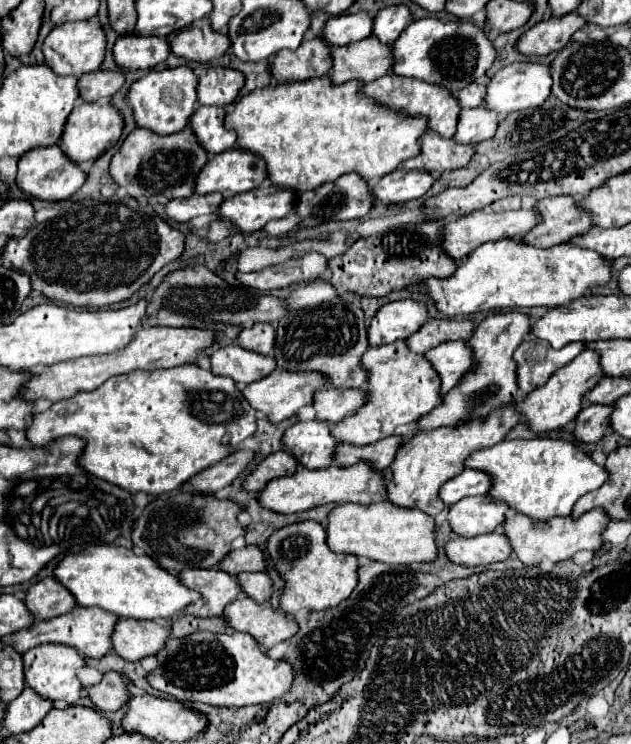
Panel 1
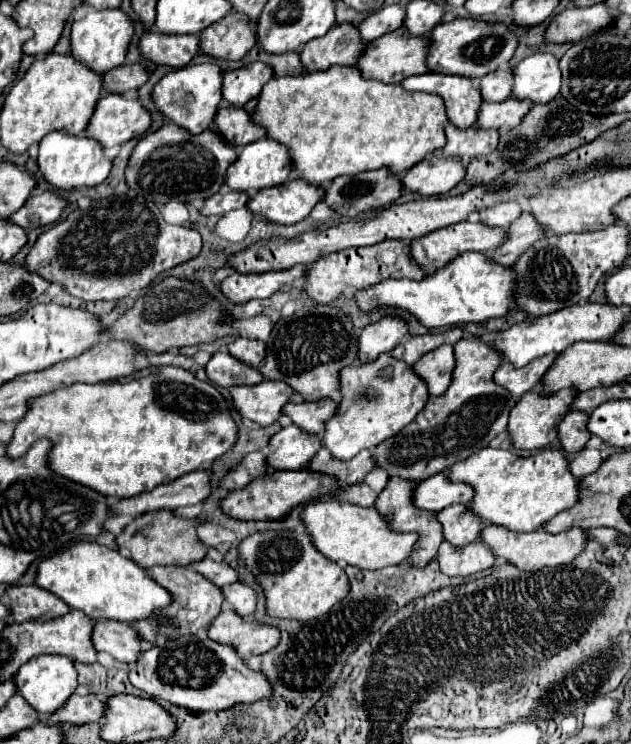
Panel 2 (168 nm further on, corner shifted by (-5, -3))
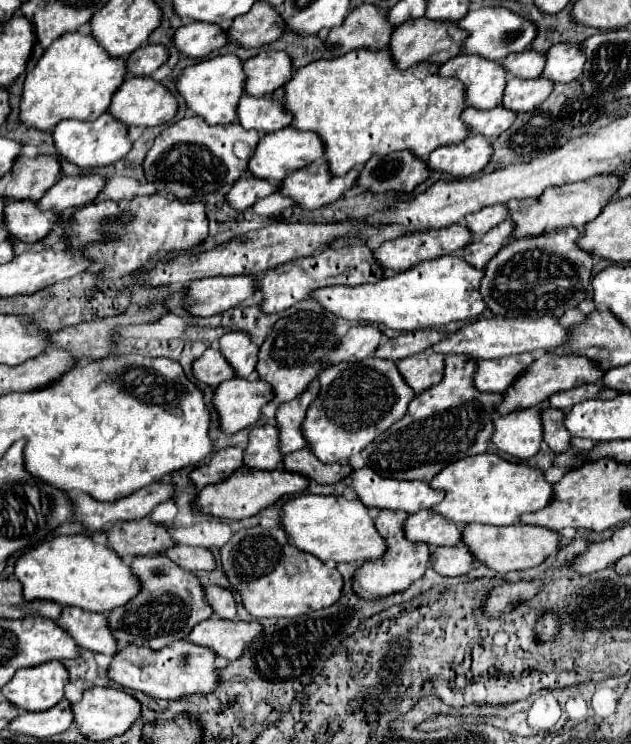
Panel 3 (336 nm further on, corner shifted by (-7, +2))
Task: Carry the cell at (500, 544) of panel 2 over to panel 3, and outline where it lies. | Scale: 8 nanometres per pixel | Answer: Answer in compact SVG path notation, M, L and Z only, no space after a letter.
M515 523L509 527L493 527L493 525L465 525L463 543L469 545L473 555L491 567L497 573L521 571L541 565L549 555L555 555L561 547L561 535L547 527L535 527L525 523Z

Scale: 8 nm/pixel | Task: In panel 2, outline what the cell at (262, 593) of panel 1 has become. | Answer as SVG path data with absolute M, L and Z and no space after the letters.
M235 582L235 584L223 586L221 592L237 614L249 616L249 614L255 612L255 592L249 586L245 586L241 582Z

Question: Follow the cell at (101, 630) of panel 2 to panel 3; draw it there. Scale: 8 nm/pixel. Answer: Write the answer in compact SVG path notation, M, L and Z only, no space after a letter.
M63 607L63 613L57 621L83 649L105 655L115 655L119 651L115 637L111 637L111 629L107 629L105 613L91 613L79 607Z

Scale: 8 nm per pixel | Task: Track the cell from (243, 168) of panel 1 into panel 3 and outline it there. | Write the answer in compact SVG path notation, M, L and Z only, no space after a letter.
M285 127L281 131L265 133L259 139L257 149L255 149L253 157L249 159L247 169L253 177L259 177L259 179L265 179L271 183L279 183L291 171L301 169L303 165L311 165L319 157L323 157L323 145L321 145L319 137L315 137L315 133L303 133L303 131L297 131L293 127Z

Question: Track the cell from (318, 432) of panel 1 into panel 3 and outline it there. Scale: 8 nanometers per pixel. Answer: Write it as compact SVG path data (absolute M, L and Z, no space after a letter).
M255 425L245 449L245 467L277 469L283 463L283 451L279 449L277 425Z

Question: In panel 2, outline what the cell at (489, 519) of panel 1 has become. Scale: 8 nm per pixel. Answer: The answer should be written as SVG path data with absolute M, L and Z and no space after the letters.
M453 504L437 512L437 520L443 526L443 538L453 546L467 546L477 540L481 532L481 518L473 518L469 508L463 504Z

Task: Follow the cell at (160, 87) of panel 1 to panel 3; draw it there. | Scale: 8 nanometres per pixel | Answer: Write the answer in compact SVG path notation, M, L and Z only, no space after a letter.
M217 55L213 59L205 59L191 67L185 67L183 73L177 77L177 93L185 99L187 109L193 115L203 117L203 121L207 121L209 125L233 123L237 119L235 109L237 109L239 97L243 95L243 81L245 81L243 63L237 57Z

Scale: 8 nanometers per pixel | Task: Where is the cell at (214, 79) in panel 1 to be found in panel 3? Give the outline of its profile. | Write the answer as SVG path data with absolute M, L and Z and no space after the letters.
M261 51L243 63L243 71L247 73L245 93L253 97L271 95L293 75L291 59L283 51Z

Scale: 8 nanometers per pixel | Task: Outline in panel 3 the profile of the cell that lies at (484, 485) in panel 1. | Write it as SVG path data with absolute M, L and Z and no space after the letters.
M369 467L355 469L351 473L351 485L363 505L377 509L417 513L419 509L431 509L435 503L443 501L443 493L429 485L419 481L391 481L389 477L379 477Z

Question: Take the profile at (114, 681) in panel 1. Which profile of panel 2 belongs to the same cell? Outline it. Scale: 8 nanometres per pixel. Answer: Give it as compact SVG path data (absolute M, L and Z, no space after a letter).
M71 694L69 700L61 706L61 710L53 712L47 720L49 726L81 726L87 722L101 722L101 710L105 710L105 702L97 694Z

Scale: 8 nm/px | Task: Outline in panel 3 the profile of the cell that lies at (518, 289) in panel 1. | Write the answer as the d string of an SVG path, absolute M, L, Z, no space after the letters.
M445 255L439 259L423 261L413 269L387 275L377 283L365 283L357 287L333 285L313 293L313 297L329 311L349 321L369 321L375 325L387 325L399 331L435 329L451 321L477 319L485 309L485 301L479 293L483 269L471 269L459 255Z

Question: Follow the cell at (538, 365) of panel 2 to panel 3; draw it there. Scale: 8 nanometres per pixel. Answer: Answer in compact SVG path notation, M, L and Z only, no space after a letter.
M523 353L519 357L501 357L491 361L479 361L475 373L475 387L479 391L505 393L519 375L523 375L535 361L533 353Z

